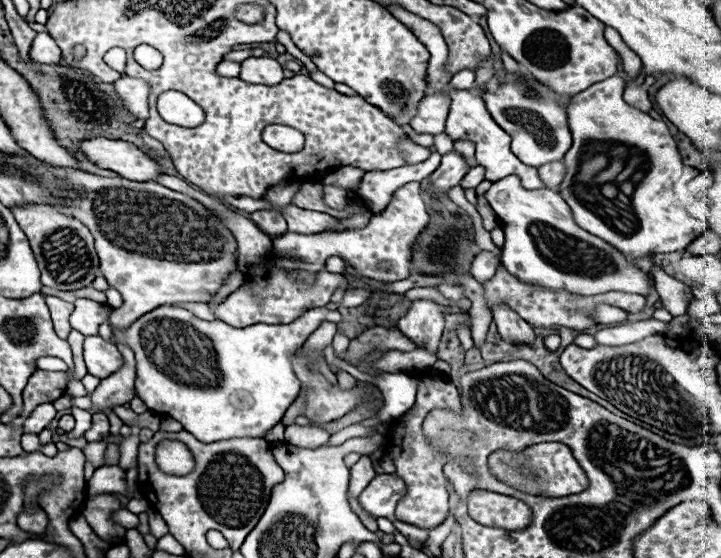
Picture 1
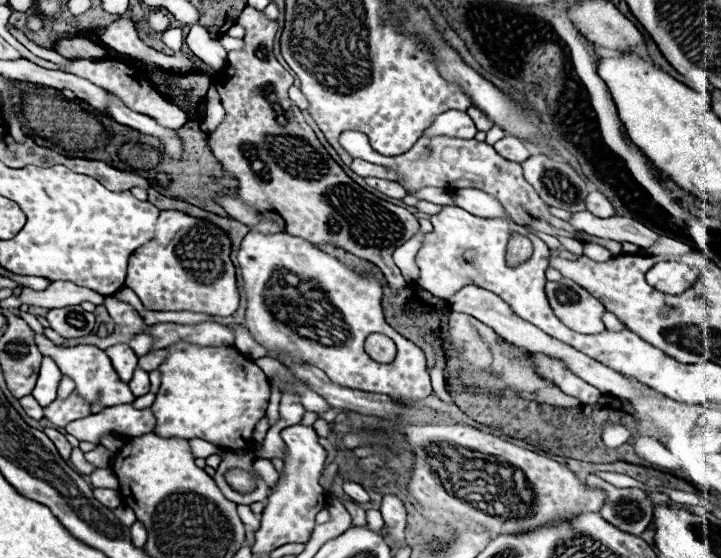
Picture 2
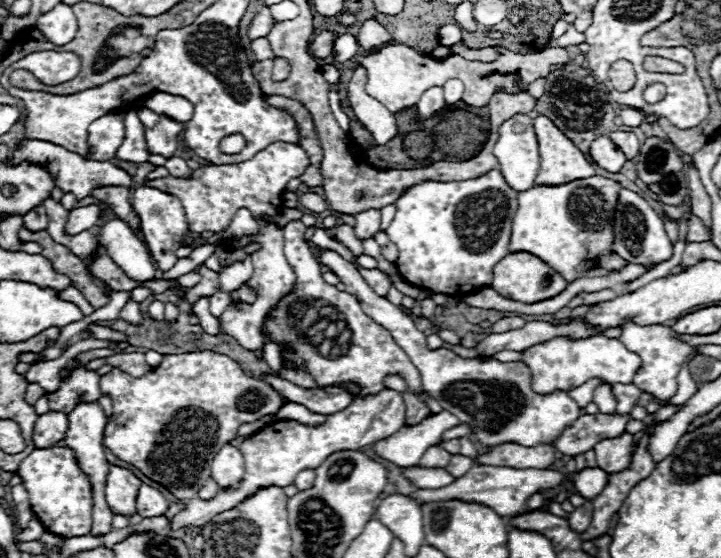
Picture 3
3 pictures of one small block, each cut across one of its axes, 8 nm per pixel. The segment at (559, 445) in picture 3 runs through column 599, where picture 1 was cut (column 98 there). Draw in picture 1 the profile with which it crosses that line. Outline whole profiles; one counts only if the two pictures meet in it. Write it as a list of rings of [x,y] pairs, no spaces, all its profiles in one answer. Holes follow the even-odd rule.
[[[96,412],[96,414],[92,414],[92,426],[90,426],[90,430],[86,430],[84,438],[86,438],[88,442],[100,442],[104,436],[106,436],[106,438],[110,436],[108,416],[102,414],[102,412]]]

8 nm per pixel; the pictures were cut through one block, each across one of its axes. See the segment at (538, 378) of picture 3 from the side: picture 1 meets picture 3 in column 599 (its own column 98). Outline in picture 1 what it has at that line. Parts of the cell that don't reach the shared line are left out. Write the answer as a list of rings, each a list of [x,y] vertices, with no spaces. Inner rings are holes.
[[[88,336],[84,340],[84,360],[88,366],[88,374],[96,378],[108,378],[124,364],[118,348],[110,340],[104,340],[100,336]]]

